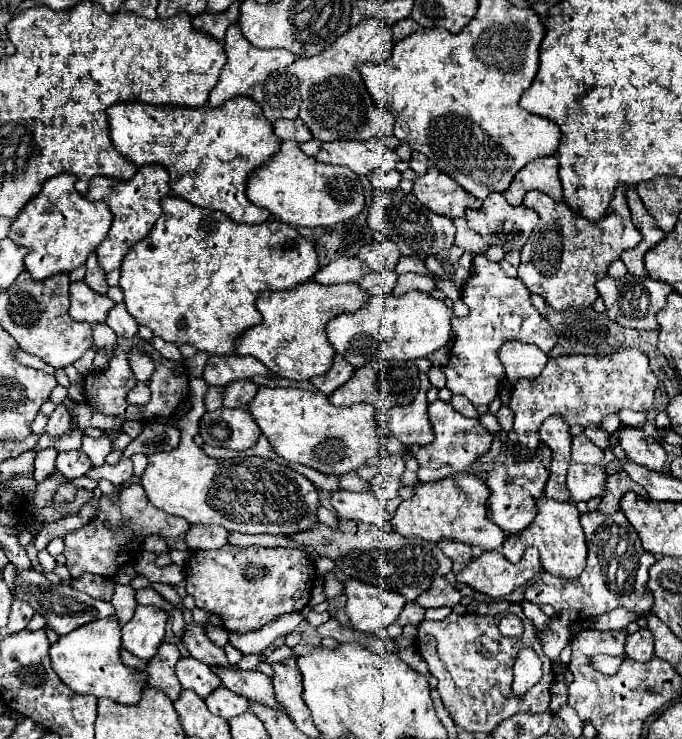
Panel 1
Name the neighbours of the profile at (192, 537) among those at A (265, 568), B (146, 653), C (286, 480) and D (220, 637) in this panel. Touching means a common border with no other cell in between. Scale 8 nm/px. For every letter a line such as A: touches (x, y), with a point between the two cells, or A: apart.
A: touches (208, 549)
B: apart
C: touches (211, 524)
D: apart

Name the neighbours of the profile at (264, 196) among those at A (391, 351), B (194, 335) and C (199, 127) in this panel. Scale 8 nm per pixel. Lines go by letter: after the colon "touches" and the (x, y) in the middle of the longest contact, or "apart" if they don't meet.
A: apart
B: touches (286, 222)
C: touches (249, 177)

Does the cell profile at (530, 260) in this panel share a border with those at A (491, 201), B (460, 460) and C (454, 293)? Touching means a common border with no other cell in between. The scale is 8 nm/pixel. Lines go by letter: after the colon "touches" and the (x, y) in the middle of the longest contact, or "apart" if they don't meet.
A: touches (535, 227)
B: apart
C: apart

